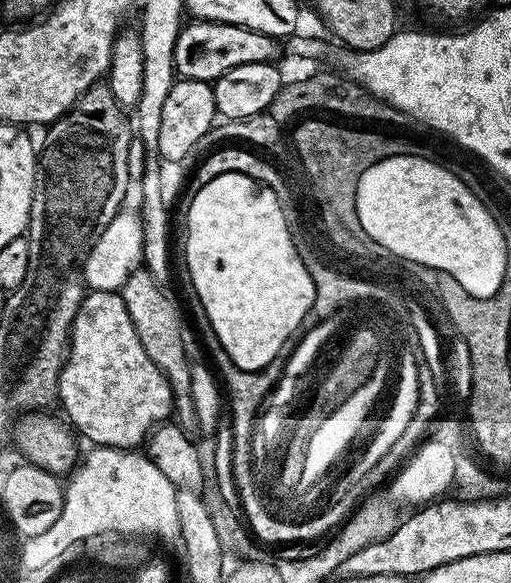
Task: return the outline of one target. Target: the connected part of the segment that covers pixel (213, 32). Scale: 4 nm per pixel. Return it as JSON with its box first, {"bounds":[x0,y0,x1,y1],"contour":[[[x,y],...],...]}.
{"bounds":[175,19,278,84],"contour":[[[206,19],[189,21],[182,26],[175,41],[175,65],[182,79],[198,79],[212,84],[220,75],[239,65],[273,63],[276,60],[278,40],[239,25],[212,23]]]}

